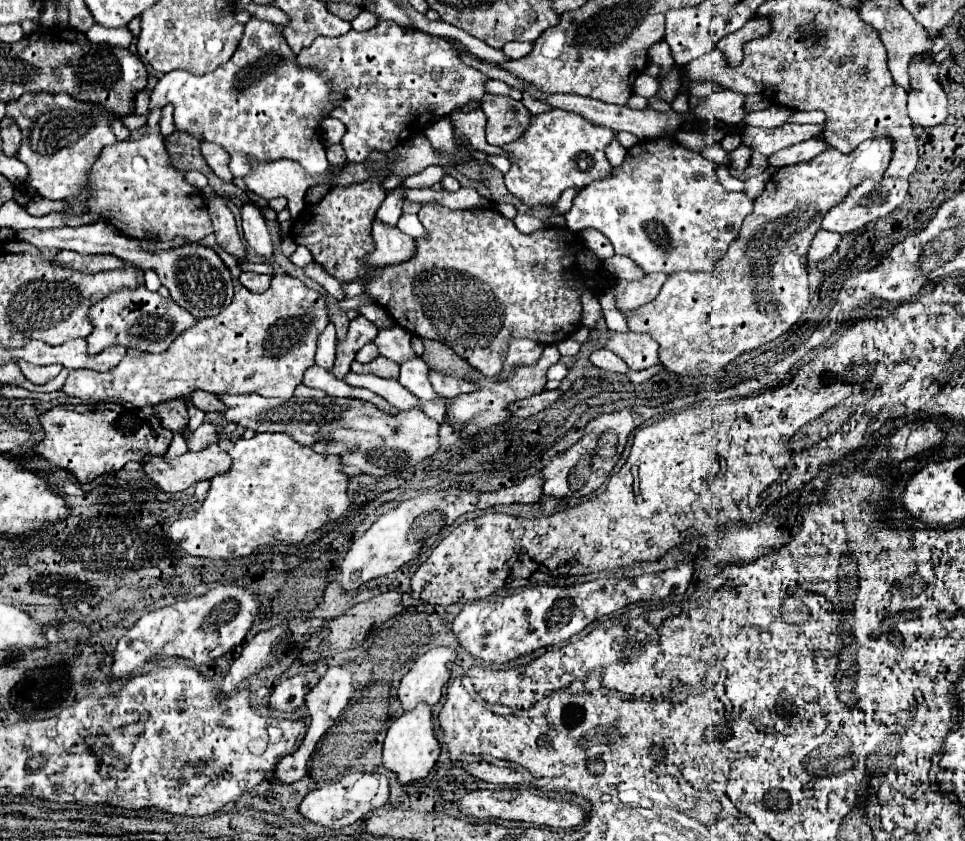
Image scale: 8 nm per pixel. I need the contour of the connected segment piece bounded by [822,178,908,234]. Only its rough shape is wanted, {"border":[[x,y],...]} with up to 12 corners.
{"border":[[904,178],[864,180],[822,218],[848,234],[904,202]]}

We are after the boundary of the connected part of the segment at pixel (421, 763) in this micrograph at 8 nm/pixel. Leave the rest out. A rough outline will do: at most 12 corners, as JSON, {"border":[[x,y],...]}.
{"border":[[432,708],[398,716],[382,764],[402,784],[428,776],[440,756]]}

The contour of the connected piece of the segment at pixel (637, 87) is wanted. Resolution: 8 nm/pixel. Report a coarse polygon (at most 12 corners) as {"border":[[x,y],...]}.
{"border":[[646,72],[636,78],[634,94],[650,100],[658,92],[658,78]]}

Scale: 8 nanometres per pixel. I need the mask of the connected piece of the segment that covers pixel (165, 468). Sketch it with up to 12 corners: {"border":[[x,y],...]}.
{"border":[[218,444],[178,458],[144,456],[142,470],[162,490],[180,492],[226,472]]}

